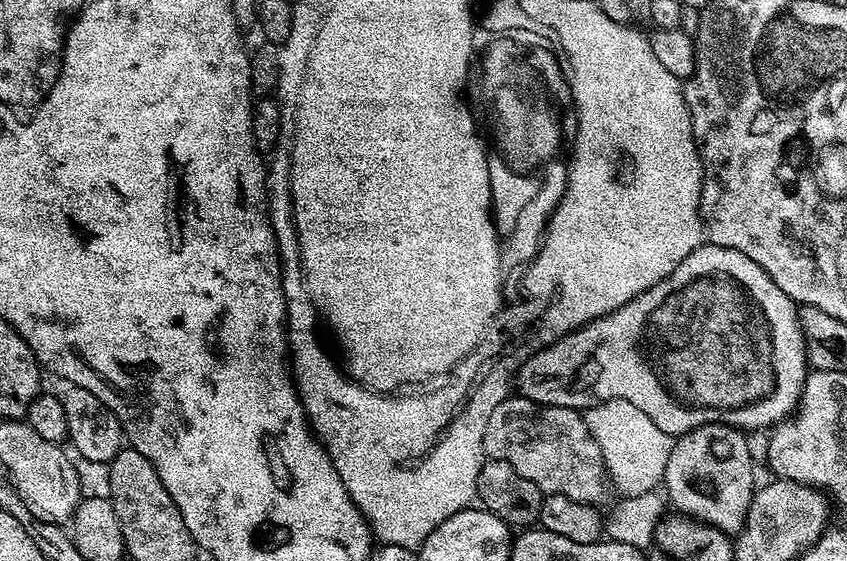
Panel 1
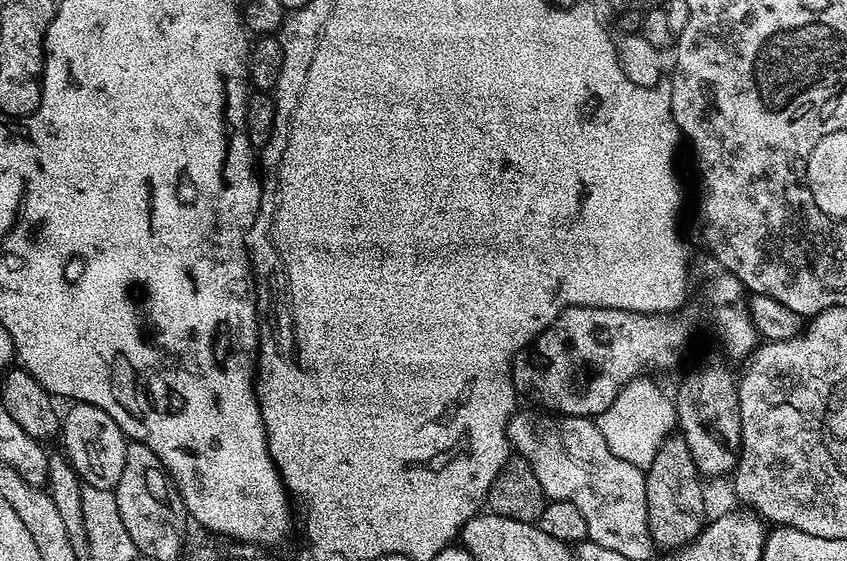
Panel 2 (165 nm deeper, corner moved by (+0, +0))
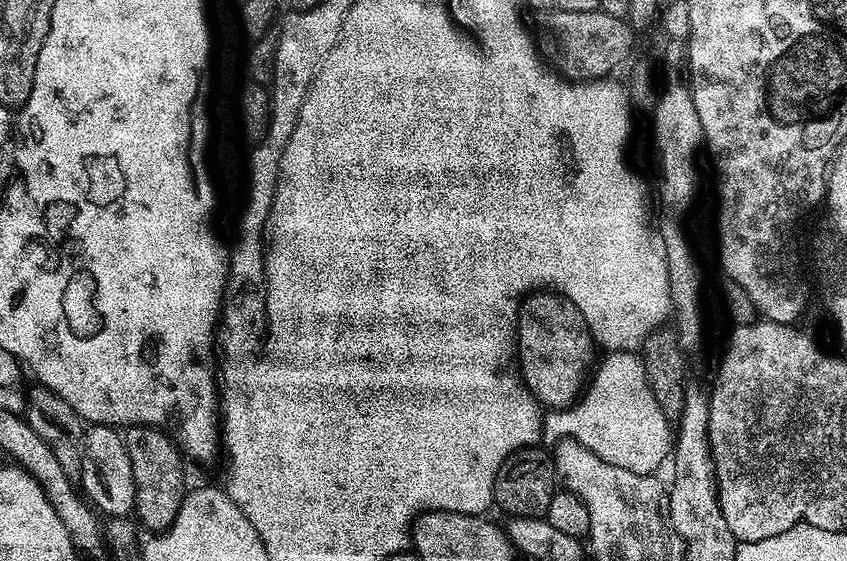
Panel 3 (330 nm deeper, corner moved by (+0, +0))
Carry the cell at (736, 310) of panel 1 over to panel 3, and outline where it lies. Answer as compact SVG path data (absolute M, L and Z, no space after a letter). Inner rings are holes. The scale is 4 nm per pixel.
M537 292L524 301L522 312L518 331L518 356L522 361L525 381L545 409L569 408L580 399L589 379L588 363L592 360L594 341L576 305L556 292Z

